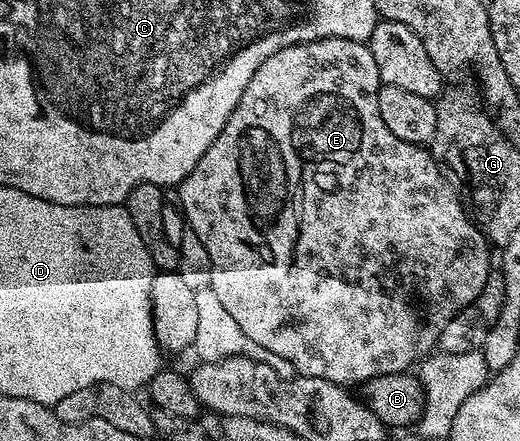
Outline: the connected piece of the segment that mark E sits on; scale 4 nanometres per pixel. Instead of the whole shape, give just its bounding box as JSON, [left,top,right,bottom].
[176,38,492,388]

